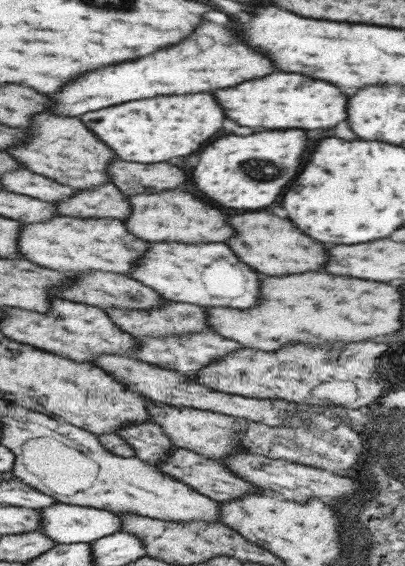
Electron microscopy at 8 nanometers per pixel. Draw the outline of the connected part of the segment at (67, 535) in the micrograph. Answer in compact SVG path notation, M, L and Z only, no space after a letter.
M56 502L37 510L40 511L38 531L56 544L92 543L122 527L114 513L92 507Z

